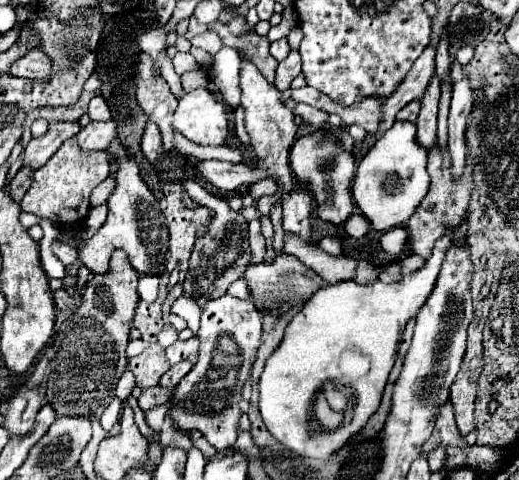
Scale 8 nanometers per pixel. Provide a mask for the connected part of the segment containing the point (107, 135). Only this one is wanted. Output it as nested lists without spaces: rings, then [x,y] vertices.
[[[91,122],[89,126],[81,128],[75,136],[83,150],[107,150],[109,144],[117,138],[119,128],[117,122]]]

